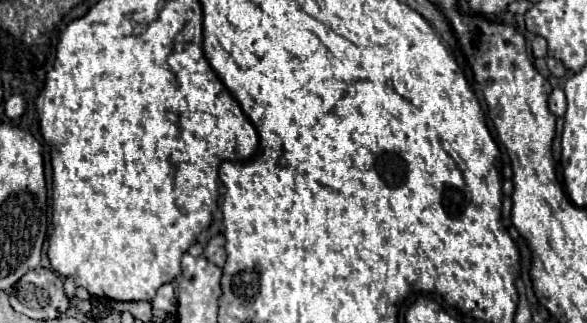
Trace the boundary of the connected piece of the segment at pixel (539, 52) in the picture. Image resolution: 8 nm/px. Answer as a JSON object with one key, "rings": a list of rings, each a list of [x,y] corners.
{"rings":[[[535,36],[531,42],[531,52],[535,58],[545,58],[547,56],[547,40],[543,36]]]}

